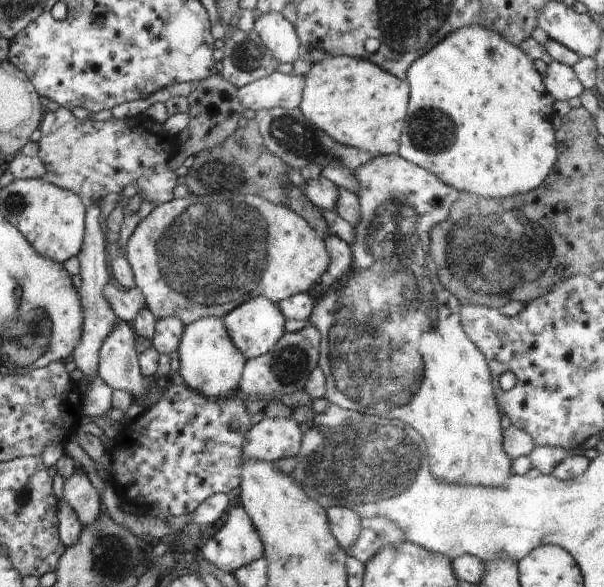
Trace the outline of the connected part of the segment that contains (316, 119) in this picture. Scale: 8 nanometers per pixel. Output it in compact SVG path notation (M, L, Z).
M330 55L322 61L313 63L311 69L303 77L305 83L298 108L303 112L309 125L324 131L340 144L369 152L374 156L398 153L410 98L410 85L406 79L400 80L369 60L346 55Z

